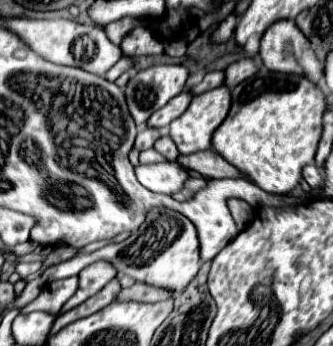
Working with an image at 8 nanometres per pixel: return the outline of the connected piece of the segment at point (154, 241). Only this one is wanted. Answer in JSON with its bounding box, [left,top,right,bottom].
[43,207,199,295]

